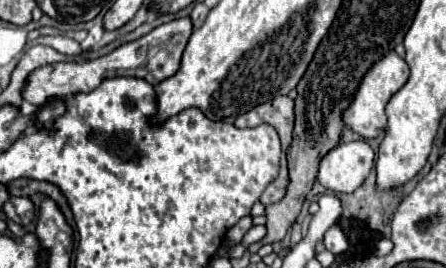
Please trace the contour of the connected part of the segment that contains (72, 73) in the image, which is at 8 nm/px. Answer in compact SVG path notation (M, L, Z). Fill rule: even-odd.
M186 16L154 28L150 34L134 42L126 42L102 58L42 66L28 76L28 82L24 86L24 100L32 102L34 106L42 106L50 98L68 98L70 94L76 94L76 92L90 92L102 80L116 78L116 76L134 76L134 78L146 80L148 84L158 84L178 72L180 58L190 34L192 34L192 20Z

